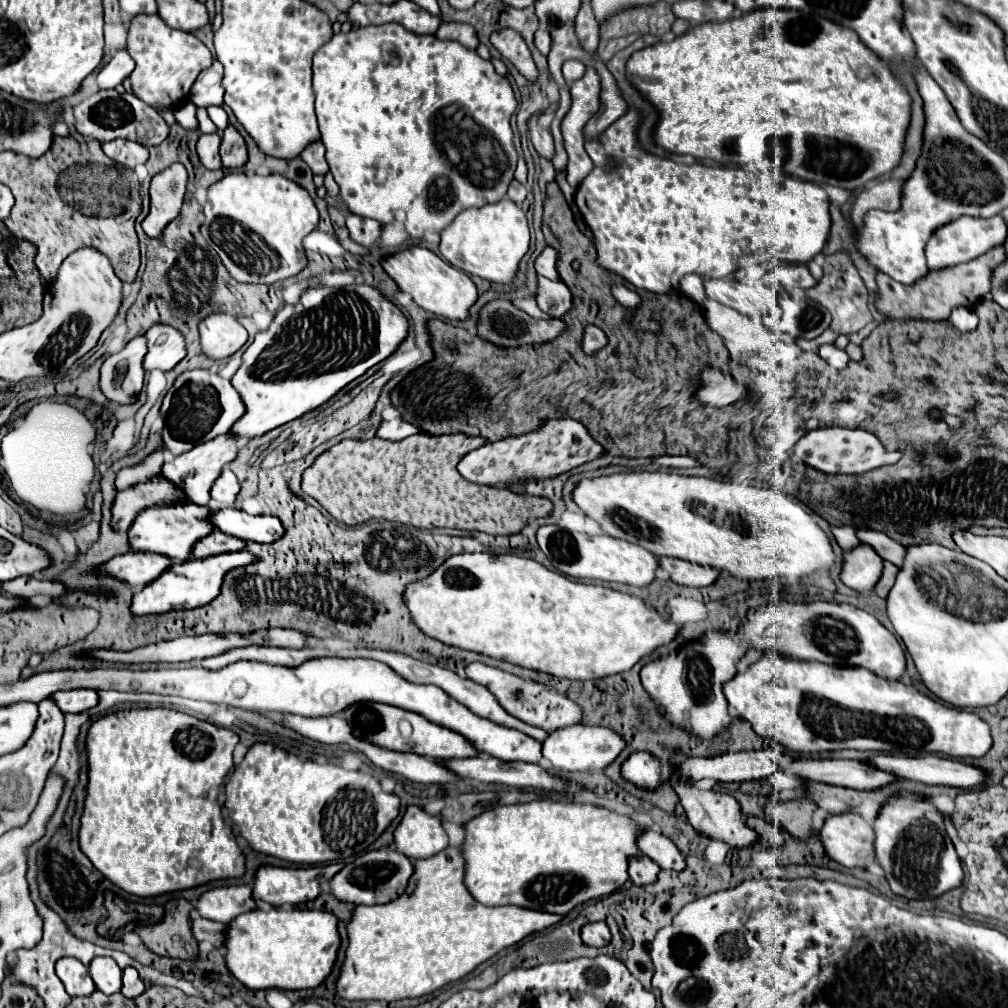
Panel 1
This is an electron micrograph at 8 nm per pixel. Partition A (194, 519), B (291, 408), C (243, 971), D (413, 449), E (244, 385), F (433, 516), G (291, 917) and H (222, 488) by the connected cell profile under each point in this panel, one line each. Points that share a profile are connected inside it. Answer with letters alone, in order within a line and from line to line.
A
B E
C G
D F
H

